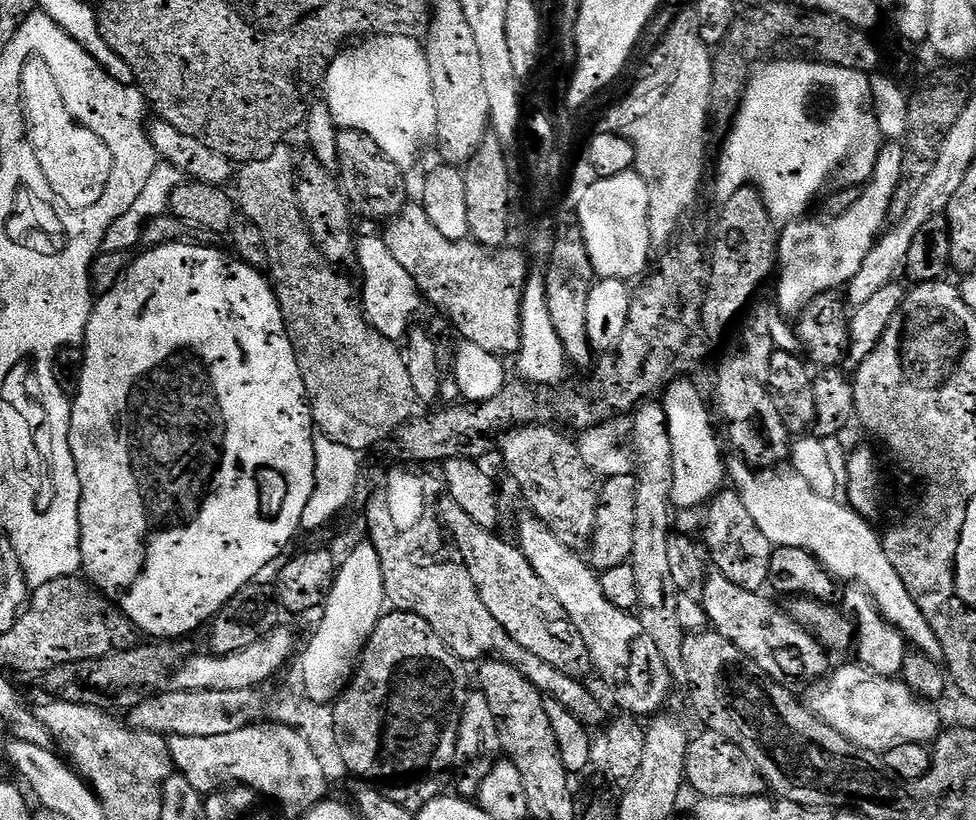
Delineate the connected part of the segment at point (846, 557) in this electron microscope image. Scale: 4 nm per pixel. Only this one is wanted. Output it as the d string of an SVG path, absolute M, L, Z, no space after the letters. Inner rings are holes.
M744 462L739 463L734 465L733 468L731 465L730 480L733 480L731 483L740 493L743 502L746 504L746 509L750 510L755 525L762 530L762 533L773 546L778 548L794 546L814 554L814 558L818 558L824 569L835 576L837 581L855 582L863 588L872 597L877 610L896 627L897 631L901 632L905 641L913 649L925 652L926 655L935 660L940 660L943 657L944 651L934 634L934 630L930 630L930 622L926 622L922 610L918 610L918 606L914 606L914 598L910 598L910 590L906 590L906 585L903 584L902 578L898 578L894 566L890 566L890 558L886 558L881 533L879 531L876 533L868 525L871 523L865 517L858 515L847 503L841 502L839 504L839 499L818 494L818 490L814 490L814 486L810 486L810 482L806 482L806 478L797 474L795 470L776 472L780 470L768 466L765 467L765 472L755 472L752 469L755 467Z

